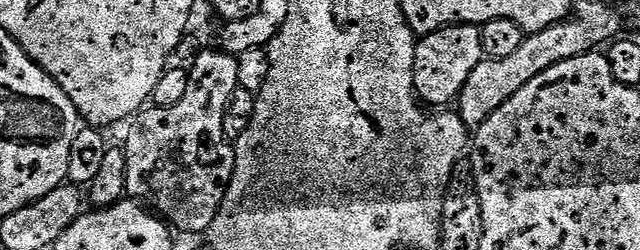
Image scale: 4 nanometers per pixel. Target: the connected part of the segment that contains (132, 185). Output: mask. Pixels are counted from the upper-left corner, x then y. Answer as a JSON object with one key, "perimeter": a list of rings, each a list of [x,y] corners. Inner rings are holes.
{"perimeter":[[[204,48],[188,70],[190,77],[189,86],[186,89],[185,96],[175,106],[156,107],[152,106],[140,112],[134,120],[135,125],[132,127],[123,150],[126,153],[126,189],[127,195],[137,201],[146,203],[154,212],[157,212],[166,222],[174,229],[181,230],[185,233],[201,233],[208,232],[213,221],[216,219],[217,213],[223,206],[225,193],[228,191],[229,181],[236,167],[235,146],[232,140],[225,137],[224,115],[225,109],[228,107],[229,97],[238,87],[237,81],[237,57],[222,50]]]}

